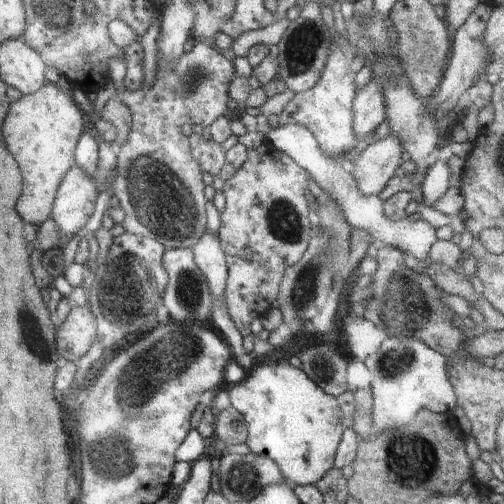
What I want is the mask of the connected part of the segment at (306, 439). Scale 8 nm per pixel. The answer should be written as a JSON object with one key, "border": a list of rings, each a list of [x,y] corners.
{"border":[[[289,361],[268,362],[268,364],[262,364],[262,366],[251,370],[250,376],[229,387],[229,389],[231,391],[232,407],[242,414],[247,424],[247,439],[245,443],[250,448],[250,453],[271,457],[279,465],[280,472],[283,473],[284,481],[293,485],[315,485],[330,471],[332,466],[335,466],[332,462],[335,462],[334,455],[338,452],[338,442],[340,442],[340,416],[338,416],[340,408],[338,408],[336,398],[332,398],[332,395],[326,394],[313,380],[308,378],[304,370],[294,367]]]}

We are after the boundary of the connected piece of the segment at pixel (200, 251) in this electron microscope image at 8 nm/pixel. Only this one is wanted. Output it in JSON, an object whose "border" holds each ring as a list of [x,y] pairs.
{"border":[[[207,232],[196,246],[196,258],[200,268],[208,277],[213,297],[226,301],[225,292],[229,285],[229,264],[219,233]]]}

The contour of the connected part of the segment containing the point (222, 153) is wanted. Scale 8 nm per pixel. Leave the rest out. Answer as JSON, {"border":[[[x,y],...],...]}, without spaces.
{"border":[[[193,133],[191,145],[193,155],[205,172],[209,172],[215,177],[220,176],[226,163],[228,163],[227,151],[222,148],[222,144],[216,142],[212,136],[206,138],[204,134]]]}

